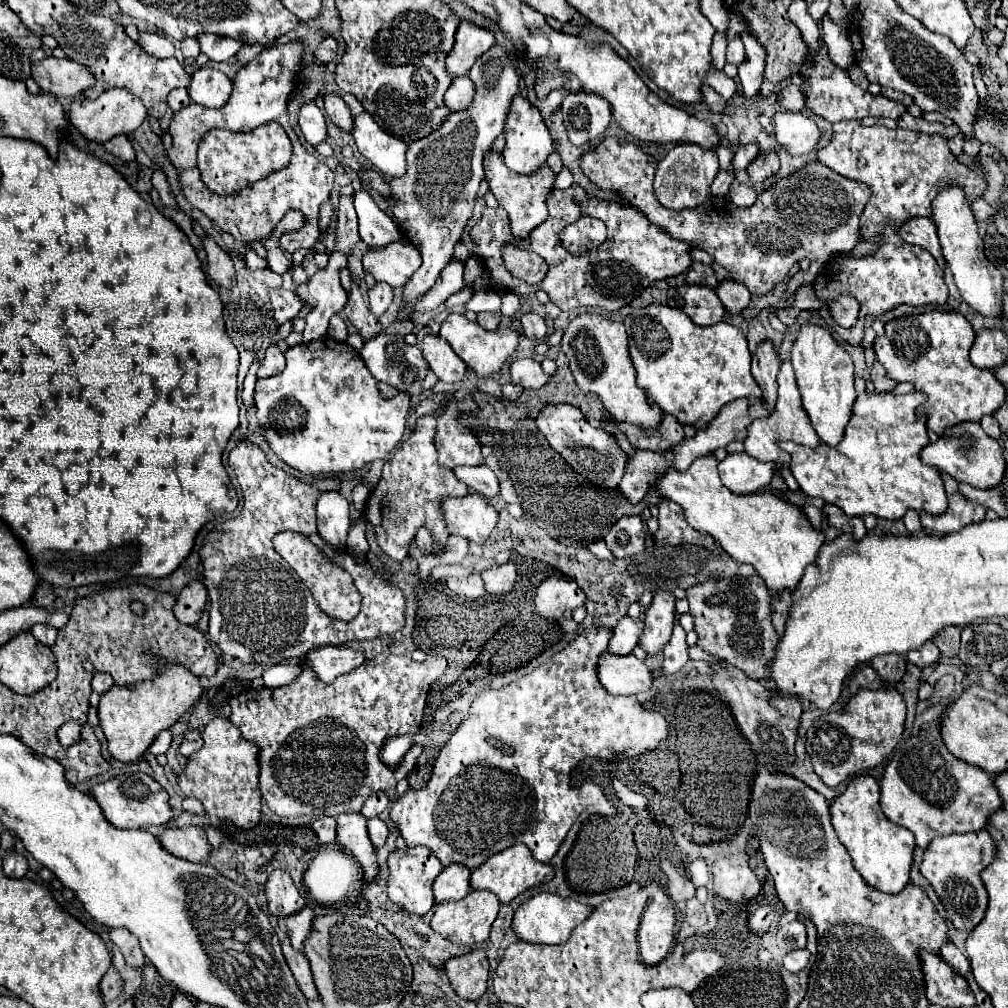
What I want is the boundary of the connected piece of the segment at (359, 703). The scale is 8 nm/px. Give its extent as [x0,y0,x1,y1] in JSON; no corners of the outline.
[230,634,448,816]

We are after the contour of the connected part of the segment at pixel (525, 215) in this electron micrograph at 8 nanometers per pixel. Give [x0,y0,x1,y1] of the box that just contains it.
[484,150,554,238]

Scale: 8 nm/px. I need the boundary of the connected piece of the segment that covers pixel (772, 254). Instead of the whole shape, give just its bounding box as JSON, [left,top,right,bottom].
[580,138,871,296]

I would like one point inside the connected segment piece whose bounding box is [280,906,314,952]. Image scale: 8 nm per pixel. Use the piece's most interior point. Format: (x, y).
(298, 926)

